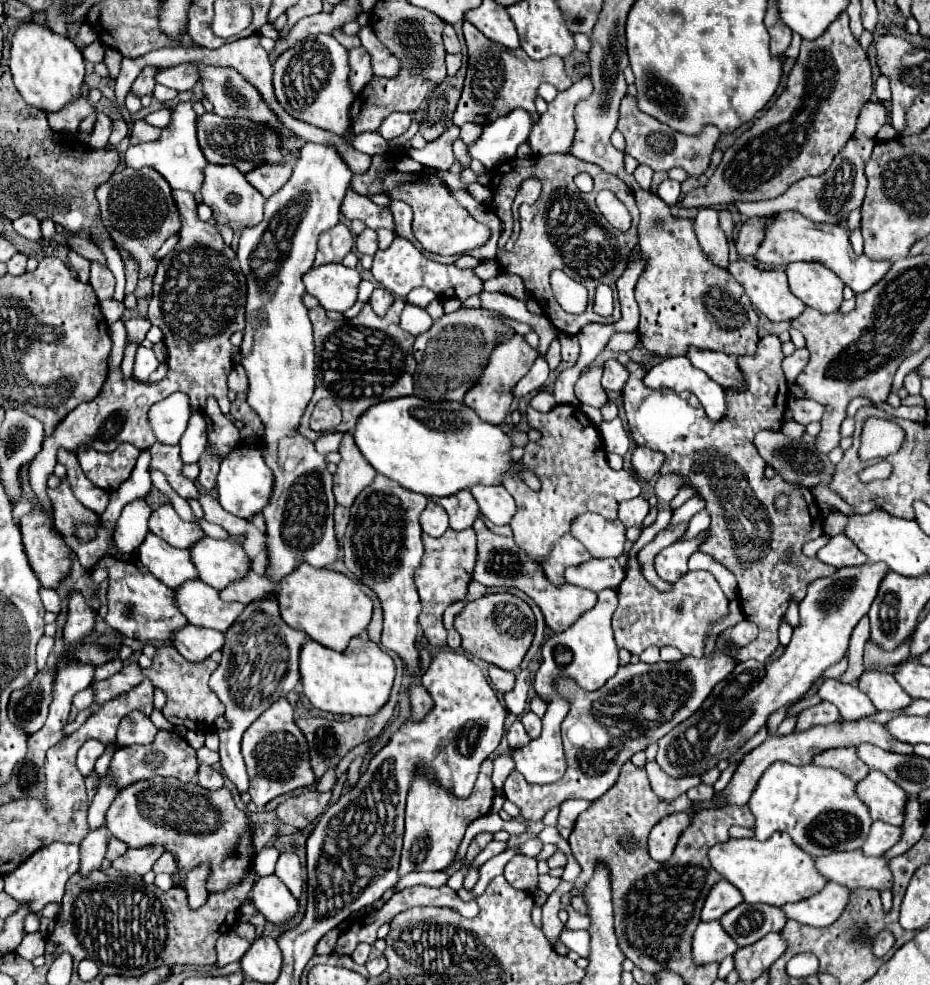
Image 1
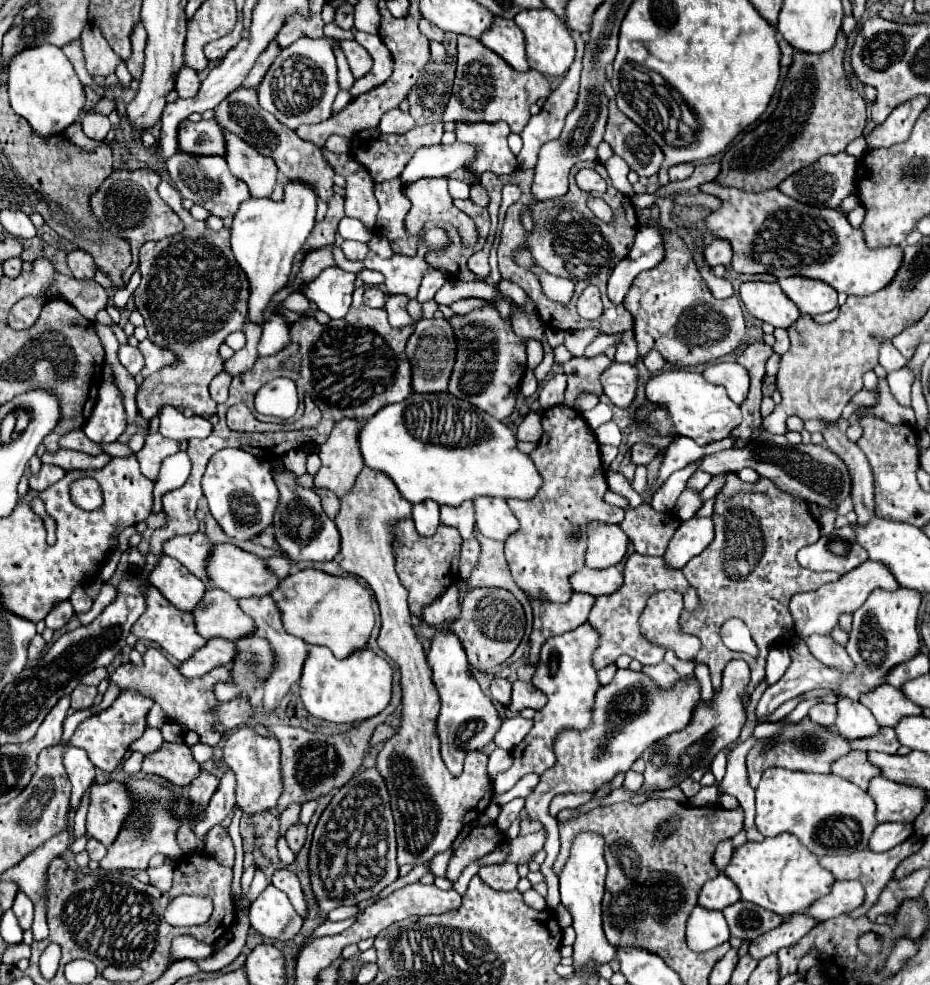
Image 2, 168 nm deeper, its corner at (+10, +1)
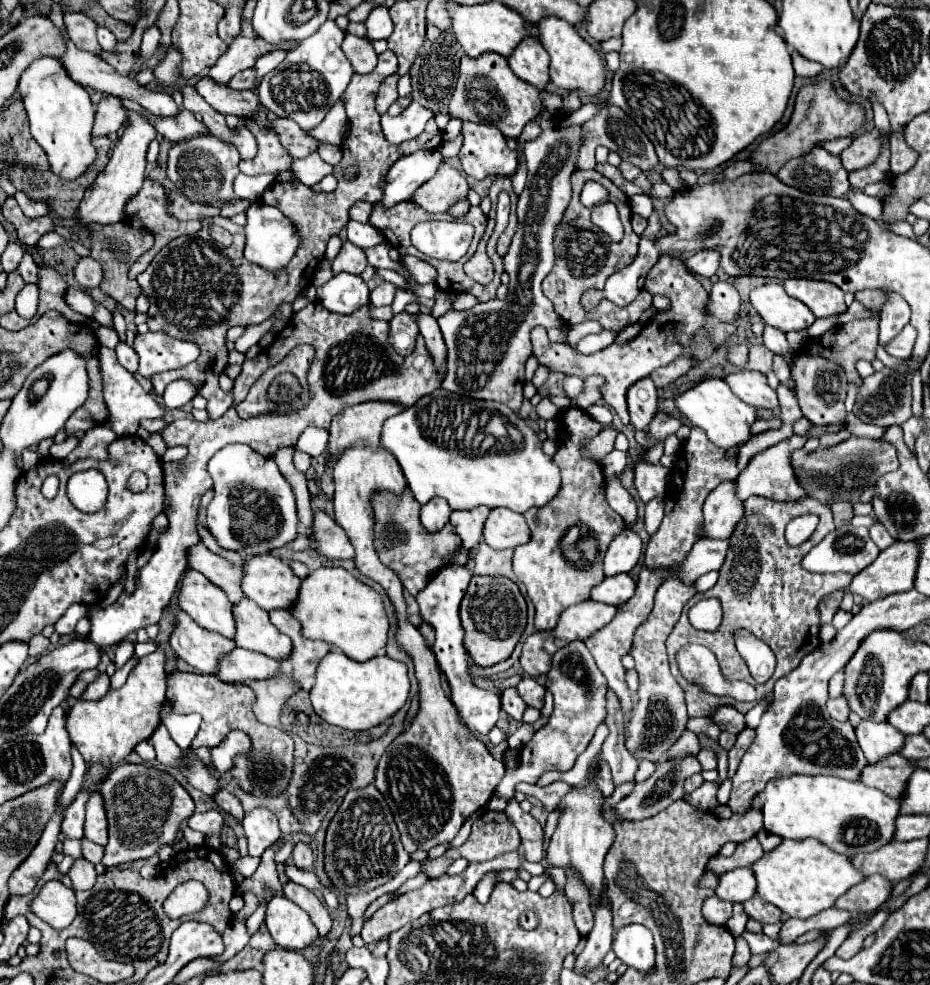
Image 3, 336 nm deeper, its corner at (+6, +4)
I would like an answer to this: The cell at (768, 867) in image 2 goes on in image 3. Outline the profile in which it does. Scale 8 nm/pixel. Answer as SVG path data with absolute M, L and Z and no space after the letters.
M784 839L772 851L766 851L750 867L756 875L756 893L766 901L776 905L784 915L808 919L824 909L830 909L834 901L844 895L852 885L860 883L864 875L850 865L846 855L834 853L816 839Z

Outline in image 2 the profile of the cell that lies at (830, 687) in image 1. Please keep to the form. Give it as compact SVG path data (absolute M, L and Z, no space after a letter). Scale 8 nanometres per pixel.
M840 698L838 704L838 720L836 720L836 730L846 738L846 740L858 740L858 738L868 738L876 736L880 732L880 724L872 716L872 712L856 704L848 698Z

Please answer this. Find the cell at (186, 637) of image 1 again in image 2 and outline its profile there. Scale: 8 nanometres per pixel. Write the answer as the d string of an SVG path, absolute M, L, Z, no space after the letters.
M218 638L216 642L208 642L208 646L204 646L204 650L196 654L196 658L182 662L178 668L188 678L202 678L216 666L232 664L234 658L236 658L236 646L232 642L224 642L222 638Z

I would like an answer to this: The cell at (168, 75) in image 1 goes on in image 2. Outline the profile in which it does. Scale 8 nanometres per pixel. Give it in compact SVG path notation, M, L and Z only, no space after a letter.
M186 66L180 70L176 78L176 92L180 98L194 98L200 90L200 78L194 70L188 70Z

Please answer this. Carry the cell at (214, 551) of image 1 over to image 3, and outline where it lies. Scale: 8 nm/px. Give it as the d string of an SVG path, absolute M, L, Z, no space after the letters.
M262 553L246 557L240 579L242 593L262 609L288 609L296 599L300 579L278 557Z

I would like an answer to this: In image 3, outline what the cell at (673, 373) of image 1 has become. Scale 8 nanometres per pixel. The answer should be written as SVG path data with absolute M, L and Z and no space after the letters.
M706 377L700 383L696 383L692 389L676 395L674 403L678 411L690 421L690 425L700 427L716 447L726 449L750 439L750 425L756 419L756 409L740 401L722 379Z

